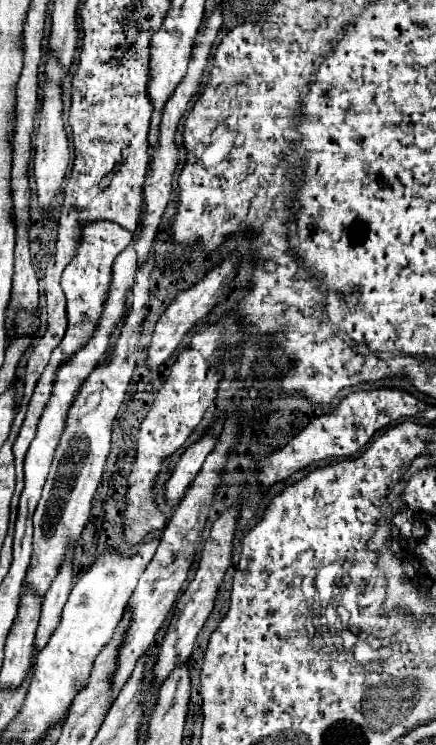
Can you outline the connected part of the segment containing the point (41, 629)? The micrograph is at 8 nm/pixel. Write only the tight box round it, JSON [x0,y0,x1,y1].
[35,549,73,651]

